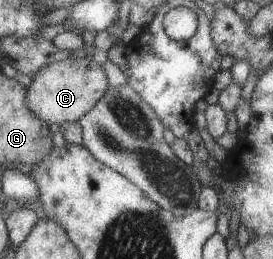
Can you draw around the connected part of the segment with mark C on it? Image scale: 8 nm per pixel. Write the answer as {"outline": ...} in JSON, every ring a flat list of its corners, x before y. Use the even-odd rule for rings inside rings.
{"outline":[[68,58,39,69,32,76,31,85,26,88,25,107,47,124,77,122,95,103,103,97,109,83,102,65,86,58]]}

